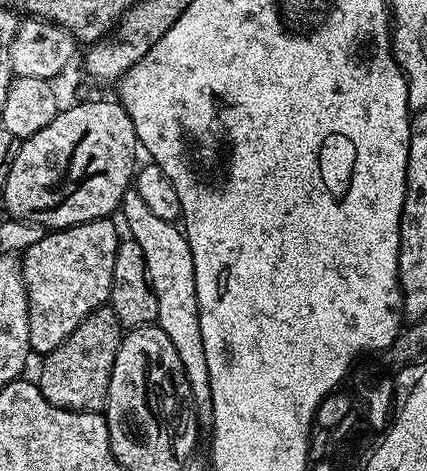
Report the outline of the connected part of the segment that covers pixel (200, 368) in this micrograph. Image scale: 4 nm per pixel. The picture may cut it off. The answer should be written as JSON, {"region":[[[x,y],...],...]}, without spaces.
{"region":[[[132,188],[127,190],[123,196],[123,204],[121,207],[121,215],[127,221],[127,230],[129,233],[130,241],[141,244],[141,252],[145,256],[145,268],[147,269],[147,282],[151,285],[151,291],[153,296],[157,296],[157,316],[159,317],[158,326],[164,330],[165,334],[169,336],[170,343],[176,348],[177,354],[181,358],[181,363],[184,364],[185,376],[188,378],[189,388],[192,390],[192,396],[194,398],[194,406],[197,411],[198,425],[203,428],[210,427],[211,424],[211,389],[209,388],[209,367],[205,365],[205,344],[201,340],[201,320],[199,319],[199,309],[197,308],[197,280],[195,279],[195,273],[193,272],[193,252],[189,248],[187,243],[186,233],[175,222],[166,222],[161,220],[161,216],[156,216],[149,207],[145,205],[145,200],[141,200],[141,196],[137,191]]]}

